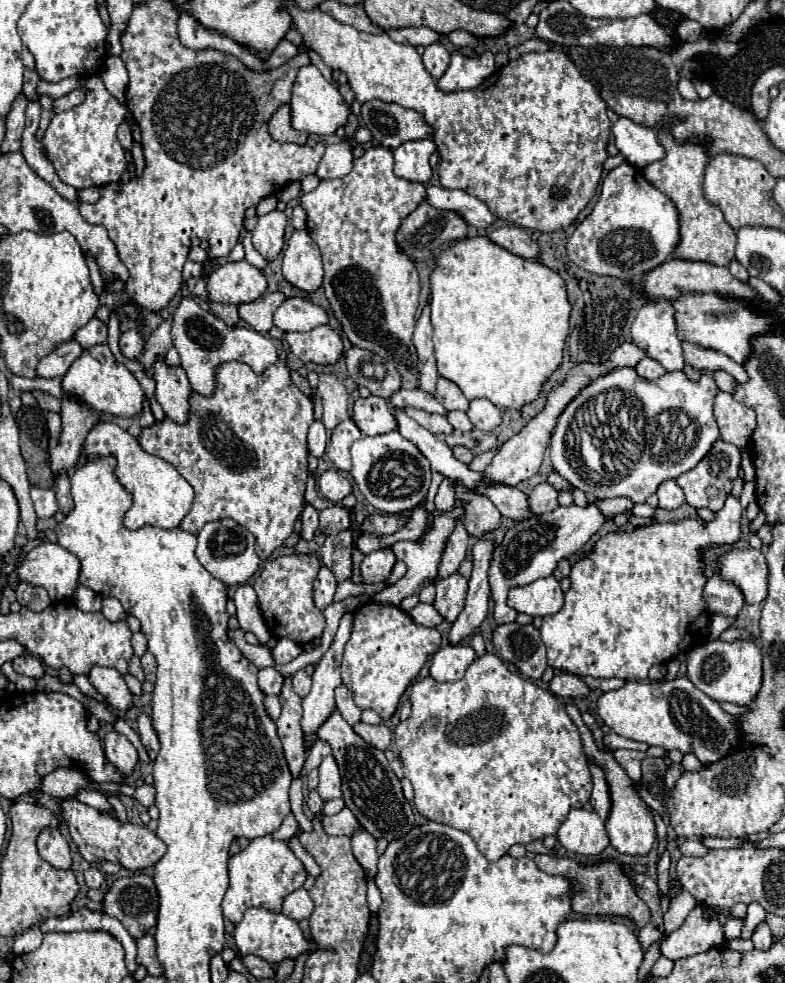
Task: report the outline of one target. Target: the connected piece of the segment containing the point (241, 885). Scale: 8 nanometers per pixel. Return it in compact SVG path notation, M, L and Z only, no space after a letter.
M271 835L257 837L241 853L229 859L229 889L221 903L223 915L237 925L243 919L245 909L249 907L263 907L279 913L287 893L303 887L305 879L307 871L291 851L287 841L273 839Z

